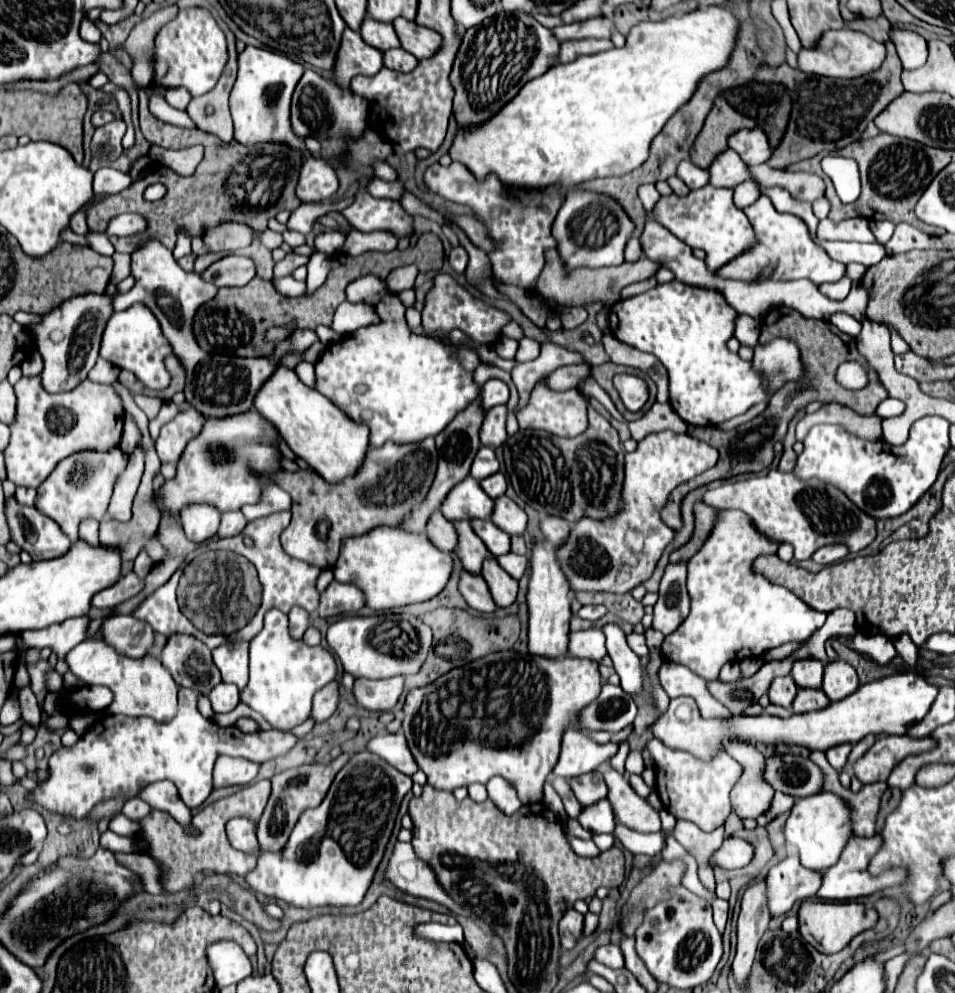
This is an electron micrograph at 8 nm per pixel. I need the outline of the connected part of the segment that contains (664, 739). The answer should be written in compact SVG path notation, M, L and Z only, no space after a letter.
M900 672L870 684L860 686L838 702L830 702L822 710L792 714L790 718L778 718L770 714L760 716L730 716L730 718L702 718L696 702L690 696L678 696L670 700L668 712L664 712L654 724L648 726L654 738L672 750L688 750L692 756L710 762L728 740L760 742L760 744L796 744L808 750L828 750L832 746L850 742L856 744L868 734L906 734L908 726L920 722L934 702L938 686L932 686L918 672Z

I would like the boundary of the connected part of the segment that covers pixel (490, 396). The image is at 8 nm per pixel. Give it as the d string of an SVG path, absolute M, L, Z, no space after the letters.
M488 380L484 386L482 386L482 404L484 408L492 408L492 406L498 406L498 404L506 404L510 397L510 388L506 382L502 380Z

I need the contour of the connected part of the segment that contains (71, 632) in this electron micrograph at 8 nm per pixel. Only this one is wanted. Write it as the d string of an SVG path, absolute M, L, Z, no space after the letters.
M80 616L80 618L68 618L60 624L52 624L52 626L42 628L42 630L24 630L20 634L20 640L24 646L48 646L48 648L52 648L52 652L56 652L56 656L58 656L56 672L60 676L64 676L68 672L66 654L76 644L86 640L88 620L90 620L88 616Z

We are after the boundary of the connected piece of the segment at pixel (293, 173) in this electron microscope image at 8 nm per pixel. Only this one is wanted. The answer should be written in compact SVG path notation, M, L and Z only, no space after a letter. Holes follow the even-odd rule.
M140 90L140 128L142 128L142 134L146 136L146 140L152 144L172 148L172 150L186 148L192 144L202 144L206 152L204 152L204 160L200 162L198 170L192 176L180 176L174 170L156 164L152 168L152 172L148 174L148 178L130 184L122 194L116 194L116 196L96 202L88 210L88 228L96 230L96 232L106 230L108 222L122 212L134 212L134 214L140 214L146 218L148 228L142 234L126 236L126 238L120 238L120 236L110 238L116 252L130 254L138 244L142 244L150 238L158 238L166 248L172 250L176 244L178 228L186 228L194 236L194 234L204 232L210 226L216 226L218 222L224 222L226 218L230 218L230 214L238 214L238 210L242 210L242 214L250 214L250 218L246 218L244 224L256 222L252 226L262 230L262 228L266 228L268 216L274 216L278 210L292 212L300 206L300 200L296 196L298 176L300 176L302 158L304 158L304 154L300 150L288 148L286 144L280 144L280 142L250 146L252 154L244 156L244 160L238 162L228 176L222 176L222 166L226 166L226 162L234 162L234 158L238 158L238 154L246 154L246 146L240 146L236 140L232 140L230 144L224 144L214 134L208 134L202 130L178 128L178 126L172 126L172 124L166 124L166 122L154 118L152 112L148 110L148 92L146 90ZM154 182L164 184L166 194L164 194L164 198L160 198L156 202L146 202L142 198L142 194L144 194L146 186L154 184Z

